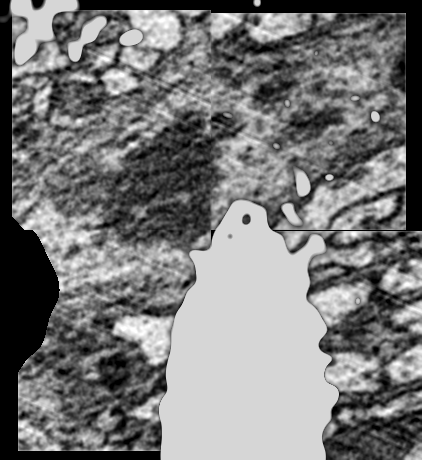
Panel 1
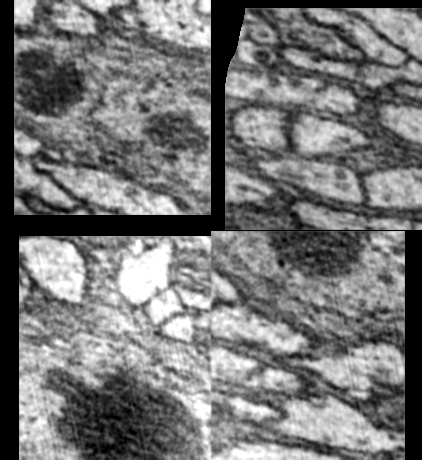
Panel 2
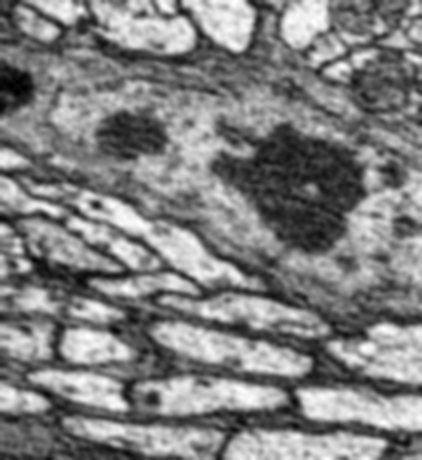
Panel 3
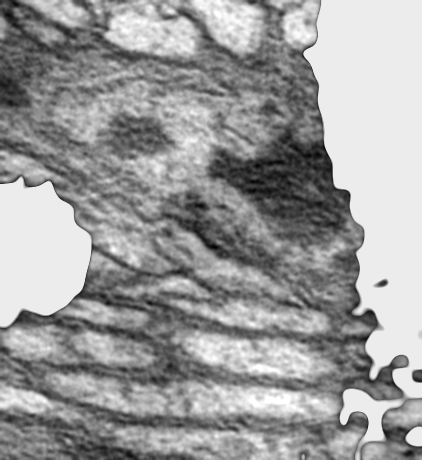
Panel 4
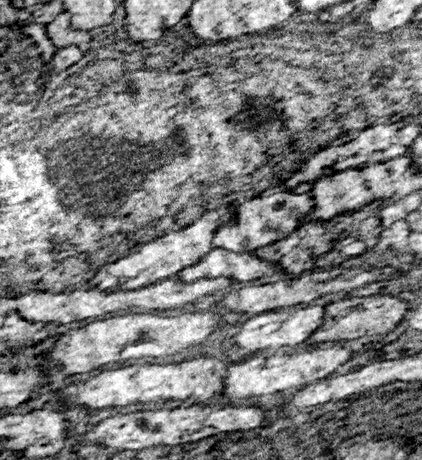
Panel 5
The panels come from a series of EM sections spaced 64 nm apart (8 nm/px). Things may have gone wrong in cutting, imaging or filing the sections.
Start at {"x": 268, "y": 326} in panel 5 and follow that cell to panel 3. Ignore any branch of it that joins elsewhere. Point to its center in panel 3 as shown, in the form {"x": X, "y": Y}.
{"x": 75, "y": 346}

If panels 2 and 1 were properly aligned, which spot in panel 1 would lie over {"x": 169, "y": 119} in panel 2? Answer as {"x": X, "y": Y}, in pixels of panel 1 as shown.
{"x": 314, "y": 110}

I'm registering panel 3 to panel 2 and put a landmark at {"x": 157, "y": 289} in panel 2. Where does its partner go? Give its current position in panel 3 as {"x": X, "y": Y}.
{"x": 318, "y": 34}

